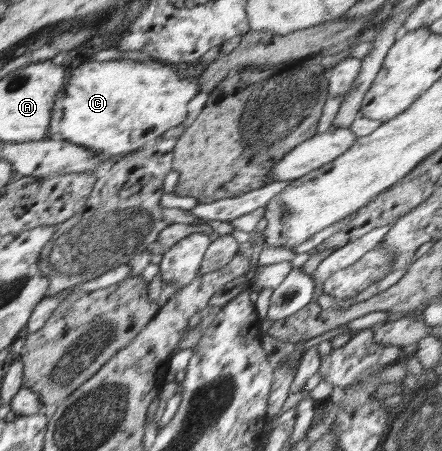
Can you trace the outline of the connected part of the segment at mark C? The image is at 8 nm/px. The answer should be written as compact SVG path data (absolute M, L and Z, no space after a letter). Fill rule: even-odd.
M130 59L98 62L92 60L76 67L64 84L64 97L52 109L47 134L100 152L103 157L134 153L142 145L153 144L168 129L180 125L188 115L188 103L198 95L196 79L182 77L167 63L138 62Z

